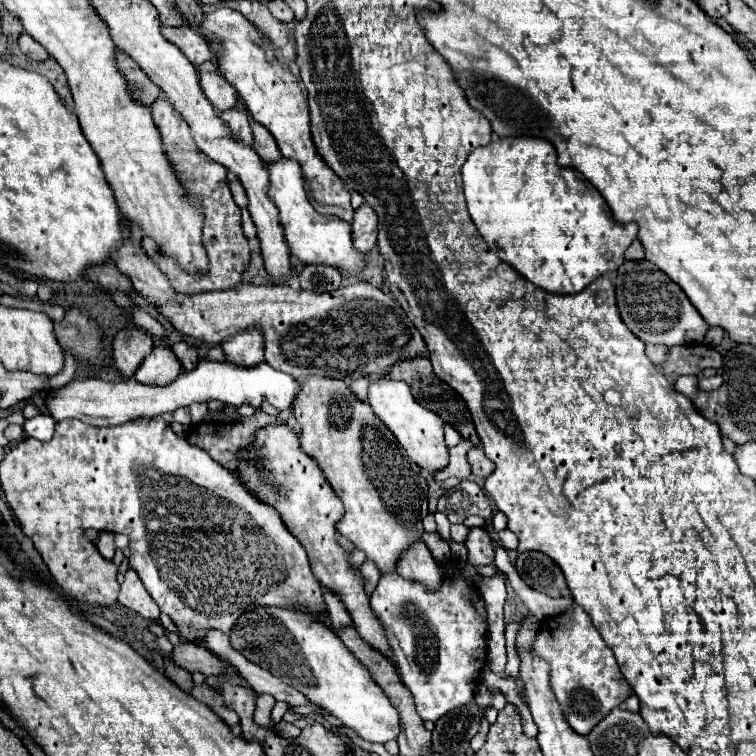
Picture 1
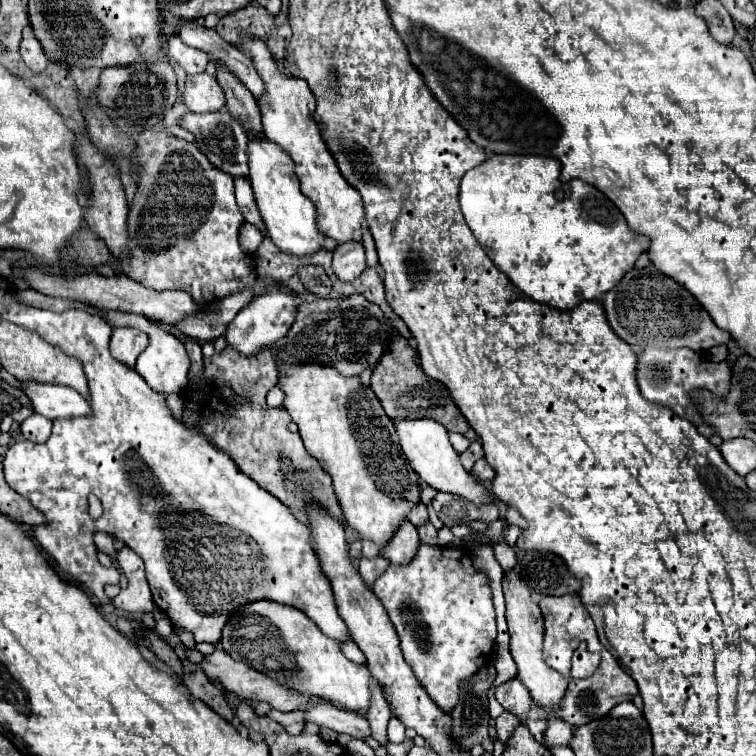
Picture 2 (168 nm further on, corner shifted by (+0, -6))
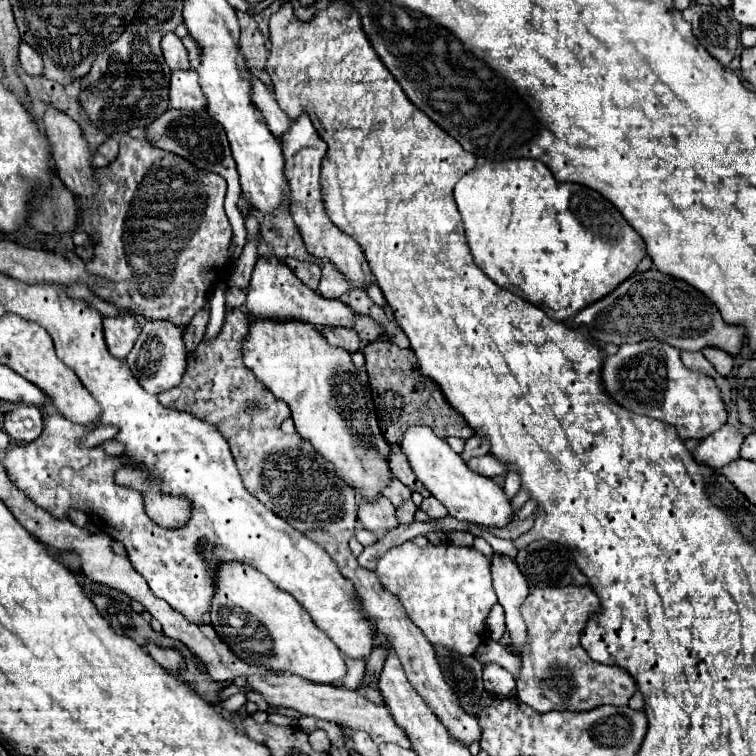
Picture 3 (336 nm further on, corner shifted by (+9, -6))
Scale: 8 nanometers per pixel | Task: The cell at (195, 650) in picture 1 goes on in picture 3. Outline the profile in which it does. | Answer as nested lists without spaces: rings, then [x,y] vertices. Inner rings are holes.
[[[265,674],[265,676],[247,676],[247,686],[261,694],[263,700],[271,708],[289,708],[295,710],[299,716],[315,716],[327,722],[335,722],[339,726],[347,728],[359,728],[365,730],[377,744],[381,742],[395,742],[403,748],[409,748],[411,742],[405,736],[401,728],[395,726],[391,720],[391,714],[385,706],[375,706],[367,698],[363,698],[357,690],[349,690],[345,686],[327,686],[327,684],[313,684],[307,680],[301,680],[299,676],[291,674]]]

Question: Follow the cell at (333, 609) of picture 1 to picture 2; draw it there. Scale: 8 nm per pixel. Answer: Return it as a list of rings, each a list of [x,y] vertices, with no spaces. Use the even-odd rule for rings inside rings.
[[[348,640],[348,642],[344,642],[344,644],[342,644],[342,652],[344,652],[352,662],[366,664],[366,656],[362,654],[362,650],[360,650],[352,640]]]

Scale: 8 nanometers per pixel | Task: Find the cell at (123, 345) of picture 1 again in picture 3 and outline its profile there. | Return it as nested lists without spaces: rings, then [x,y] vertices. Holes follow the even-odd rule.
[[[131,316],[103,318],[103,332],[105,332],[105,344],[111,356],[125,360],[141,332],[141,326]]]

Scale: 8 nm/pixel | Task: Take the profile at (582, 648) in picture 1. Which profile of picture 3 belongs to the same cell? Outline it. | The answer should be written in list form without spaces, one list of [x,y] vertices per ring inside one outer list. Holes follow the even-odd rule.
[[[563,586],[563,588],[535,588],[525,604],[521,606],[523,618],[527,622],[527,636],[529,648],[527,654],[521,656],[521,678],[517,680],[517,698],[529,704],[537,712],[551,712],[551,710],[571,710],[571,712],[587,712],[599,708],[603,704],[625,706],[633,696],[635,680],[617,666],[605,666],[587,656],[587,650],[579,644],[581,630],[589,620],[591,612],[599,608],[599,598],[593,594],[589,586]],[[559,680],[565,680],[561,688]]]

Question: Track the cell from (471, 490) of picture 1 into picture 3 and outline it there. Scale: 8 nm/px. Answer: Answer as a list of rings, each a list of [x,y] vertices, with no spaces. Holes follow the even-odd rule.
[[[433,496],[425,498],[425,500],[423,500],[423,504],[421,504],[419,508],[421,508],[429,518],[443,518],[443,516],[449,516],[447,508],[443,508],[443,504],[439,504]]]

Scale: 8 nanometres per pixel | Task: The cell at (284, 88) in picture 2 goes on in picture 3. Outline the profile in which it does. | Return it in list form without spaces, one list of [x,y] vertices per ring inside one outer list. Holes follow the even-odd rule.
[[[301,114],[297,120],[291,122],[289,130],[281,134],[279,142],[285,154],[285,176],[291,190],[291,214],[305,240],[307,250],[317,258],[333,262],[347,276],[353,288],[365,288],[369,282],[373,282],[373,274],[361,246],[351,236],[339,232],[339,228],[335,228],[325,210],[321,190],[321,162],[327,154],[325,140],[321,140],[321,136],[315,132],[309,116]]]

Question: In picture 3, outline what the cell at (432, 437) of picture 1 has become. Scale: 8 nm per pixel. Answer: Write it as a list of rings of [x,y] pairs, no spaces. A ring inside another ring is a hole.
[[[427,426],[407,428],[399,446],[407,456],[415,476],[449,510],[453,518],[469,520],[483,526],[505,526],[513,520],[511,502],[505,498],[503,488],[499,488],[491,478],[471,472],[467,464],[461,460],[461,456],[453,452],[443,438],[435,436],[431,428]]]

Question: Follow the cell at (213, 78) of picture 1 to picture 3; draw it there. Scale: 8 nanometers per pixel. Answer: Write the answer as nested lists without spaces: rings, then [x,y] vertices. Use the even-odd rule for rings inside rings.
[[[175,70],[169,86],[169,106],[183,110],[201,110],[207,100],[199,86],[199,76],[195,70]]]

